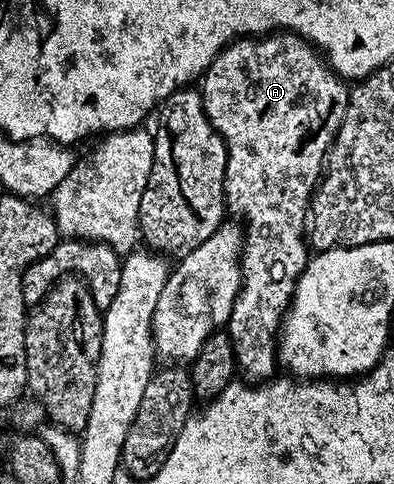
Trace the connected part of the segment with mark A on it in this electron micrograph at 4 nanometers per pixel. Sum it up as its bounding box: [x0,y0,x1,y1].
[201,31,349,383]

